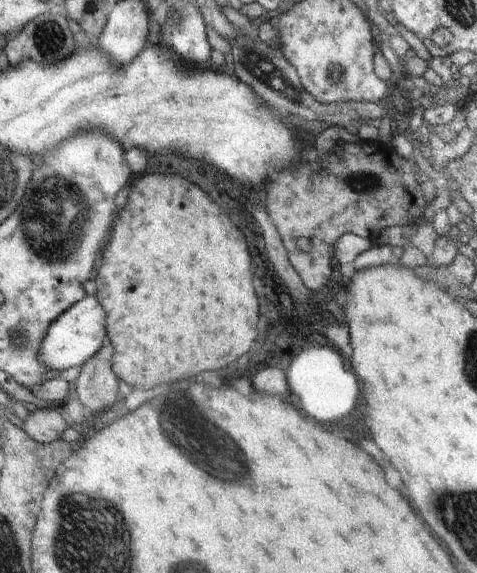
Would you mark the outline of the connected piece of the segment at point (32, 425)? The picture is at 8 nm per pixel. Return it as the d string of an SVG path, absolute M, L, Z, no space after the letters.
M48 406L29 412L22 421L24 432L40 443L51 443L62 438L61 434L68 426L63 408Z

